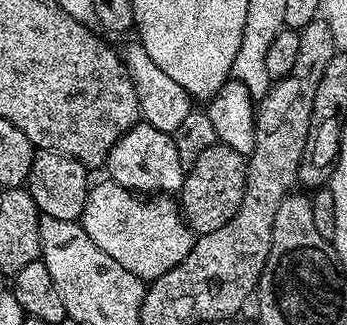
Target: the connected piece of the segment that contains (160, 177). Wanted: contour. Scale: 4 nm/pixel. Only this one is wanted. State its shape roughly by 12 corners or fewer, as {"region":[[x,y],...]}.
{"region":[[145,122],[112,146],[109,179],[135,194],[178,194],[173,135]]}

